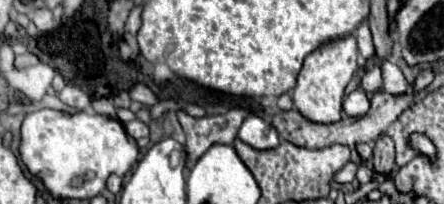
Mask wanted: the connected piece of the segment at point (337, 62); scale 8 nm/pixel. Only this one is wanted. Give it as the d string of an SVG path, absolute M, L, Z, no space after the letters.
M349 35L345 39L335 39L325 45L321 45L317 51L305 57L303 69L299 71L297 85L293 89L293 103L297 111L313 121L313 123L337 123L343 117L343 97L345 87L353 79L353 73L357 71L357 43L355 37Z

